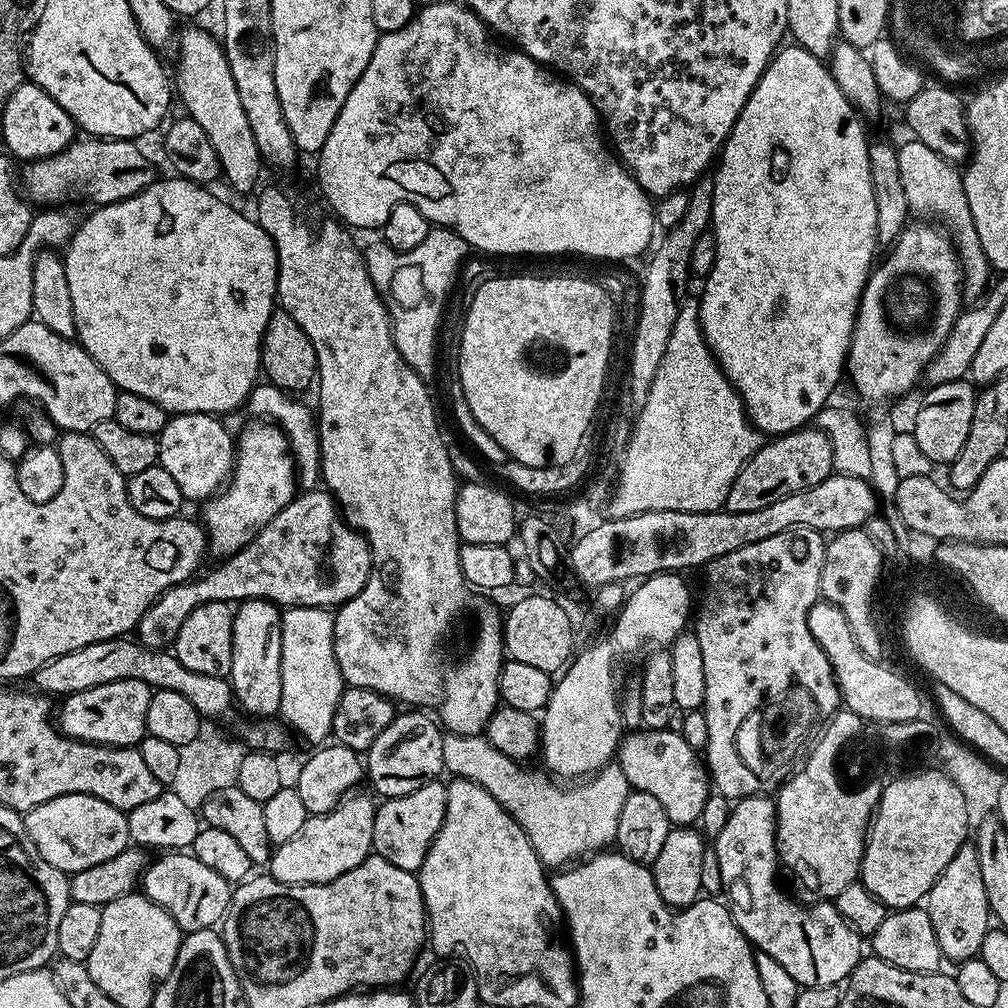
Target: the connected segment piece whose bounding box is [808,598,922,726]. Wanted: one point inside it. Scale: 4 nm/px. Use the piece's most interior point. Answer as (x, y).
(874, 692)

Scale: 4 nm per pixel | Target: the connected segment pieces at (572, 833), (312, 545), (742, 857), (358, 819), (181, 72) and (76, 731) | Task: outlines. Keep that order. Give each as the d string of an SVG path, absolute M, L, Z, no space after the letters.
M445 733L442 746L445 771L457 779L478 782L507 812L518 821L530 838L531 845L543 863L558 868L577 861L589 854L607 849L615 843L618 821L626 798L632 791L630 782L618 762L608 764L592 777L581 781L578 786L562 788L554 784L551 777L542 770L528 769L519 761L510 759L506 754L489 742L485 735L466 736L456 733Z
M304 490L292 497L290 503L275 518L270 521L267 526L256 537L254 537L245 548L238 550L232 556L221 559L217 568L212 568L208 573L197 575L191 580L185 580L183 584L176 584L172 588L167 588L157 600L152 603L150 610L146 610L146 614L142 614L138 625L138 639L145 648L162 648L167 649L169 646L175 645L178 630L182 630L182 622L186 622L186 618L190 618L190 614L194 614L194 610L198 610L198 606L202 606L206 602L243 602L246 600L271 600L277 606L314 606L315 608L331 609L333 606L344 604L350 598L354 598L364 587L368 581L369 574L372 573L372 547L368 545L368 540L364 537L363 532L352 527L347 523L342 515L341 509L338 507L333 495L327 490Z
M771 795L743 796L731 807L732 813L729 814L728 821L721 826L720 833L716 836L716 864L720 867L721 882L728 887L726 900L734 922L740 927L749 944L770 954L770 958L777 960L797 984L806 988L843 985L862 959L862 937L844 921L842 914L838 914L835 903L816 902L820 904L812 904L807 908L806 905L791 900L780 889L780 884L776 881L776 802Z
M356 790L345 796L334 810L317 816L309 815L302 830L298 830L294 838L271 849L266 865L267 875L274 877L280 884L325 884L334 882L334 878L342 878L346 870L354 870L354 866L373 855L377 801L371 795L368 796Z
M188 28L179 33L178 36L178 48L180 44L180 57L176 60L176 76L174 72L174 84L178 89L178 100L184 103L183 111L187 115L192 117L194 122L198 122L198 126L202 126L202 130L206 130L206 138L210 138L210 146L214 146L214 151L218 153L218 162L220 163L220 170L223 179L228 179L228 184L236 192L252 192L257 191L258 185L261 183L260 180L260 168L262 169L262 157L258 150L258 142L254 142L254 133L250 130L250 121L246 119L246 110L242 110L242 102L238 99L238 86L234 86L234 74L230 74L230 62L226 62L226 54L224 53L223 43L219 39L216 40L207 32L204 28Z
M141 680L106 682L106 686L94 686L85 692L75 692L63 697L58 708L58 727L65 736L84 740L88 744L105 744L111 748L130 748L144 739L146 710L150 710L150 698L154 689Z

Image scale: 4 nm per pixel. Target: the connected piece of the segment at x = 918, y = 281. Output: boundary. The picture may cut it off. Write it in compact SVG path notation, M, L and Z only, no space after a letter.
M916 222L920 224L909 223L895 244L887 249L888 257L884 261L877 263L872 271L868 273L868 281L864 287L864 293L860 296L860 308L856 311L856 325L852 331L852 345L848 348L848 358L846 361L846 372L850 377L852 375L852 384L856 387L856 392L860 396L865 396L868 400L888 400L891 396L904 396L917 383L921 383L924 375L924 368L932 361L938 353L940 347L948 340L952 333L952 327L962 311L960 304L960 292L962 293L962 269L960 266L960 257L956 255L955 247L947 235L939 227L933 226L928 222Z

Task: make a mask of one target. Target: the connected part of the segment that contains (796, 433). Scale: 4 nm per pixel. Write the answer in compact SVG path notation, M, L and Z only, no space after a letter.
M814 426L785 432L770 443L761 443L746 466L742 466L738 478L734 478L734 486L730 486L730 494L726 494L724 508L730 512L762 510L762 506L770 506L770 502L778 502L778 498L786 498L786 494L816 486L833 473L833 456L829 436Z

